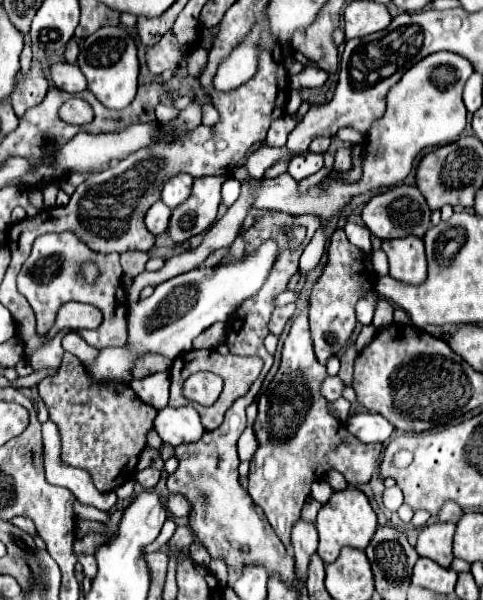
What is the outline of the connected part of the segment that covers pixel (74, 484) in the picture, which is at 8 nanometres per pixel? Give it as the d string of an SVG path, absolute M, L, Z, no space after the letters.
M43 422L43 446L45 446L45 478L49 484L63 486L75 494L85 506L95 506L109 512L117 504L115 492L99 492L87 470L71 468L61 460L61 438L55 422Z

